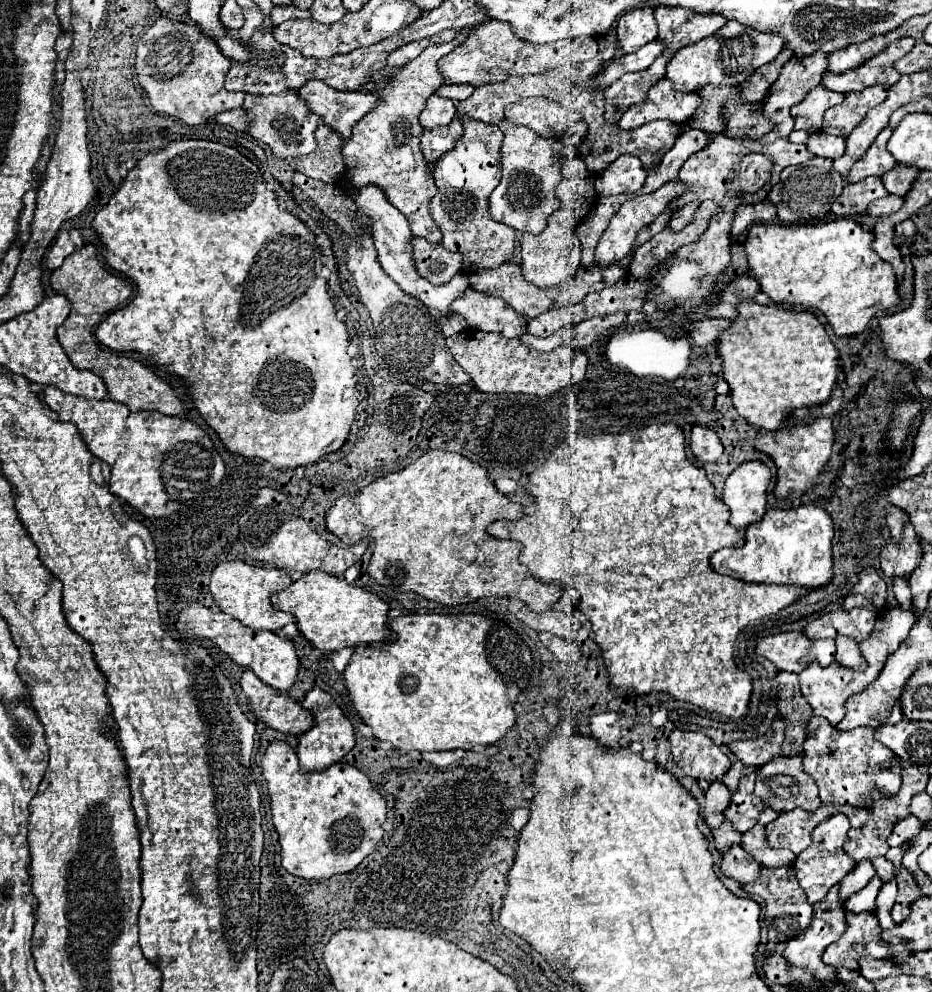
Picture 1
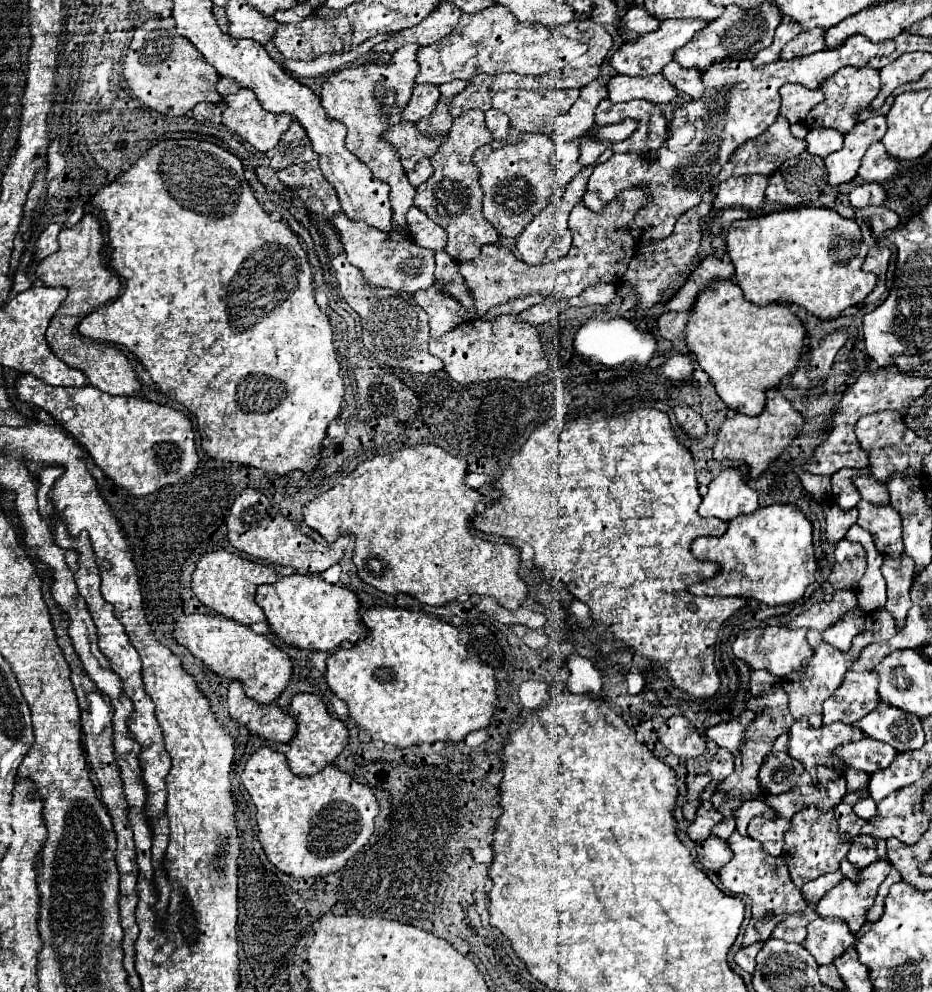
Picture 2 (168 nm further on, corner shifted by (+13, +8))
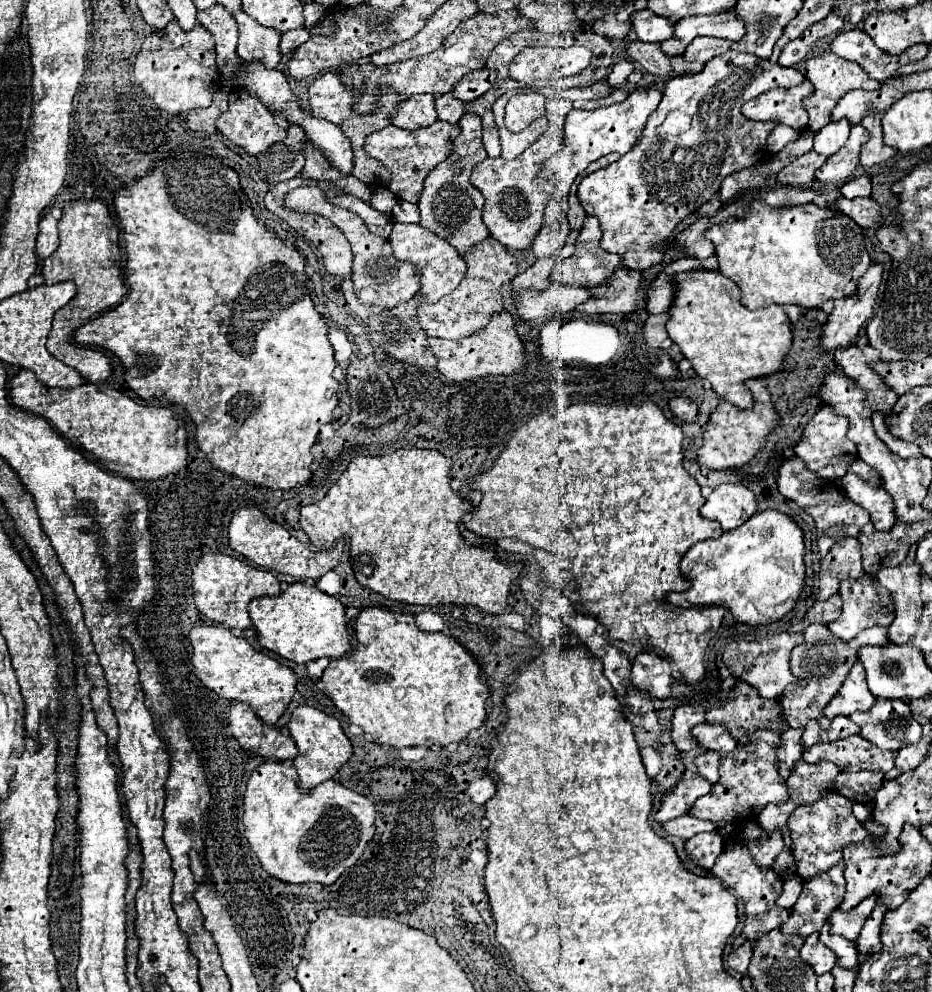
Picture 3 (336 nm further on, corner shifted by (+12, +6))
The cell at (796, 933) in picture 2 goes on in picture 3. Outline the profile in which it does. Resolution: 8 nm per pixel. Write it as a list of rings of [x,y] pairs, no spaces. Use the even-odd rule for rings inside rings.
[[[839,862],[831,870],[804,881],[801,896],[791,908],[789,922],[783,924],[779,930],[783,930],[785,934],[789,934],[789,930],[799,930],[805,936],[819,932],[819,928],[823,928],[831,912],[841,904],[843,896],[845,878],[843,862]]]

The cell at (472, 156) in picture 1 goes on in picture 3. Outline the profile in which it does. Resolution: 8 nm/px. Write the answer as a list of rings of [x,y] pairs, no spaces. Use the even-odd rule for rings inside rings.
[[[463,114],[459,120],[459,128],[461,132],[459,138],[453,140],[453,152],[447,156],[447,160],[437,164],[425,178],[425,188],[417,206],[421,210],[421,226],[451,242],[457,248],[457,252],[465,256],[475,244],[489,238],[489,228],[481,218],[485,198],[469,180],[471,170],[487,158],[487,152],[481,142],[483,126],[479,116]]]

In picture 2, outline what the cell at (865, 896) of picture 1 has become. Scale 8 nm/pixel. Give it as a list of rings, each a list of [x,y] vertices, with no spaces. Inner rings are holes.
[[[878,860],[866,866],[866,874],[862,874],[862,886],[854,886],[850,880],[842,880],[818,902],[818,916],[836,918],[848,924],[850,932],[856,934],[866,922],[866,912],[874,904],[878,886],[882,884],[890,868],[890,862]]]

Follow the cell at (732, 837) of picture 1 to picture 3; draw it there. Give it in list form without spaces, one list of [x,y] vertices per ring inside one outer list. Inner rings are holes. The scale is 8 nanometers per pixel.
[[[683,814],[683,816],[675,818],[675,820],[665,822],[663,828],[665,828],[669,834],[675,834],[675,836],[679,836],[679,838],[683,838],[683,840],[689,840],[691,836],[695,836],[695,834],[699,834],[699,832],[711,832],[711,830],[715,830],[717,826],[711,824],[709,820],[699,820],[699,818],[691,816],[691,814]]]

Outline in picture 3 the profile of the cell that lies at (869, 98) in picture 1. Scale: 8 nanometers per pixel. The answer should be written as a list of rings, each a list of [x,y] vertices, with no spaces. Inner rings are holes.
[[[823,54],[817,58],[807,60],[807,78],[815,86],[815,92],[805,98],[805,110],[809,112],[809,130],[819,132],[823,126],[831,122],[831,110],[835,104],[851,90],[877,90],[881,82],[869,78],[863,68],[855,62],[847,62],[845,58],[839,58],[837,54]]]

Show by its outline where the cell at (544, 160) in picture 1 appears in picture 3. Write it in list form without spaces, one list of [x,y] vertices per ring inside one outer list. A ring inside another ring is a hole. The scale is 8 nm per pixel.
[[[548,99],[545,103],[546,117],[549,120],[549,132],[541,136],[531,148],[527,148],[521,156],[515,160],[503,160],[501,156],[485,158],[481,164],[473,168],[471,182],[475,188],[481,190],[485,196],[485,208],[483,208],[483,220],[491,232],[493,238],[497,238],[501,244],[513,250],[525,250],[531,246],[533,238],[537,236],[541,224],[543,224],[543,210],[547,202],[551,200],[553,186],[549,180],[541,178],[541,170],[545,162],[561,150],[564,135],[564,121],[572,110],[572,103],[564,99]]]

